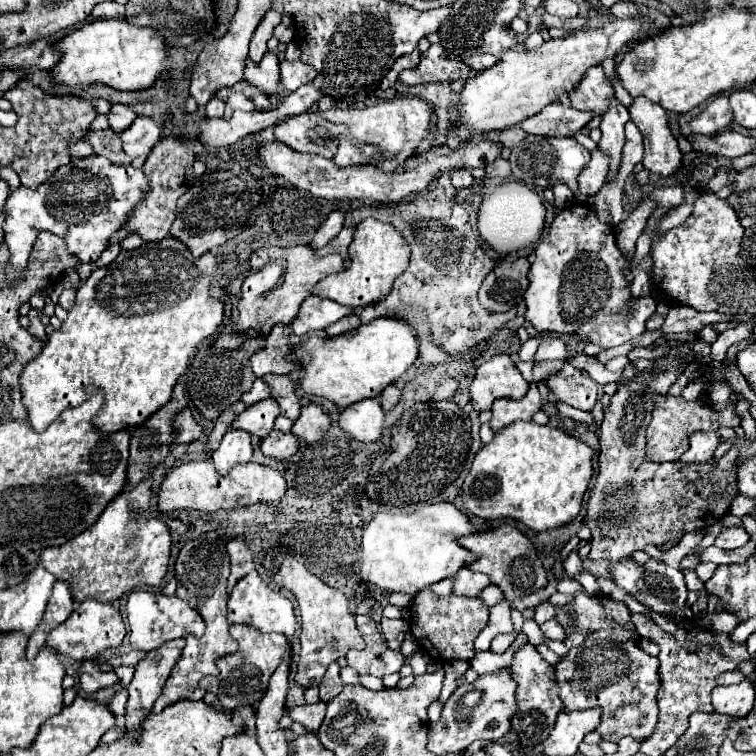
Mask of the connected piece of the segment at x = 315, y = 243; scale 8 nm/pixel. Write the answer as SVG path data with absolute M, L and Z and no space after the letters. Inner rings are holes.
M336 210L328 216L328 220L322 224L322 228L316 232L310 248L318 250L322 246L326 246L334 236L338 236L338 232L342 230L342 222L344 222L344 212L342 210Z

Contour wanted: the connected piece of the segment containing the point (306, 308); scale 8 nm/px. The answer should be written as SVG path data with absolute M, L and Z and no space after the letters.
M310 296L302 302L298 318L292 322L292 330L296 336L304 336L308 332L320 332L326 330L330 324L338 322L340 318L358 312L360 312L358 308L346 308L336 304L334 300Z

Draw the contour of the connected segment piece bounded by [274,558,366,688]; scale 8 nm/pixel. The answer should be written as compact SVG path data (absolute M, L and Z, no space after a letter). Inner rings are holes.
M290 558L282 562L280 570L274 576L274 582L278 586L288 588L294 594L294 598L298 600L298 606L300 606L302 652L300 652L300 660L298 660L296 682L302 688L318 686L324 672L326 672L326 668L332 662L346 656L346 652L350 648L356 648L356 650L365 648L366 644L362 636L360 636L358 628L356 628L354 616L348 610L348 604L346 604L348 600L340 590L322 584L322 580L318 580L314 574L310 574L304 564L300 564L296 560L290 560Z

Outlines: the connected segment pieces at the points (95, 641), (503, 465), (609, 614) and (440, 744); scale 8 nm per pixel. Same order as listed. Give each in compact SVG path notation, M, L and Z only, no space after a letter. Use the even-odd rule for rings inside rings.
M84 600L82 604L78 604L78 608L70 614L70 618L64 624L60 624L58 628L54 628L54 632L50 632L46 646L74 660L94 660L104 650L118 648L124 636L126 636L126 626L116 606L98 600Z
M514 422L484 446L464 480L464 508L474 516L514 518L530 530L550 530L572 522L592 478L594 450L554 426Z
M578 592L570 606L576 610L574 622L568 618L564 606L556 608L556 618L568 634L564 642L568 656L556 666L564 712L598 706L602 708L598 732L604 740L618 742L624 736L648 738L658 724L658 658L648 656L636 644L636 628L630 622L630 610L622 602L604 596L586 596L586 592Z
M502 668L498 672L480 674L474 684L460 686L452 692L442 710L442 720L430 726L428 732L428 748L434 754L460 752L468 748L474 740L496 742L510 730L510 720L518 712L516 706L516 680L512 678L510 668Z

